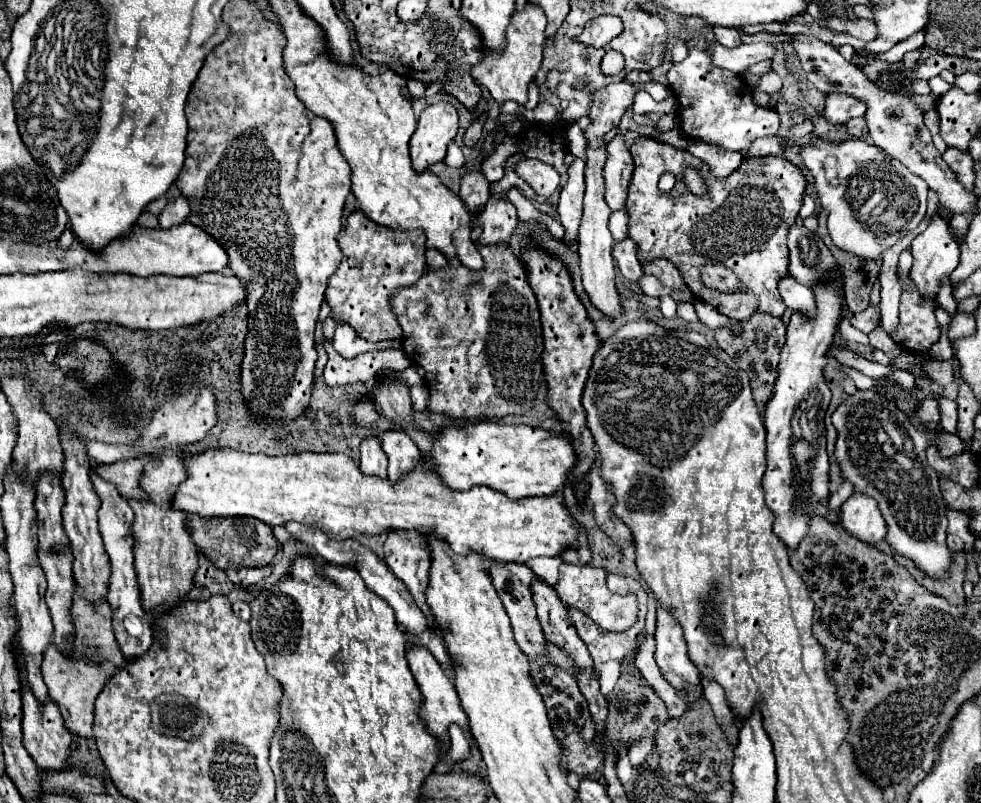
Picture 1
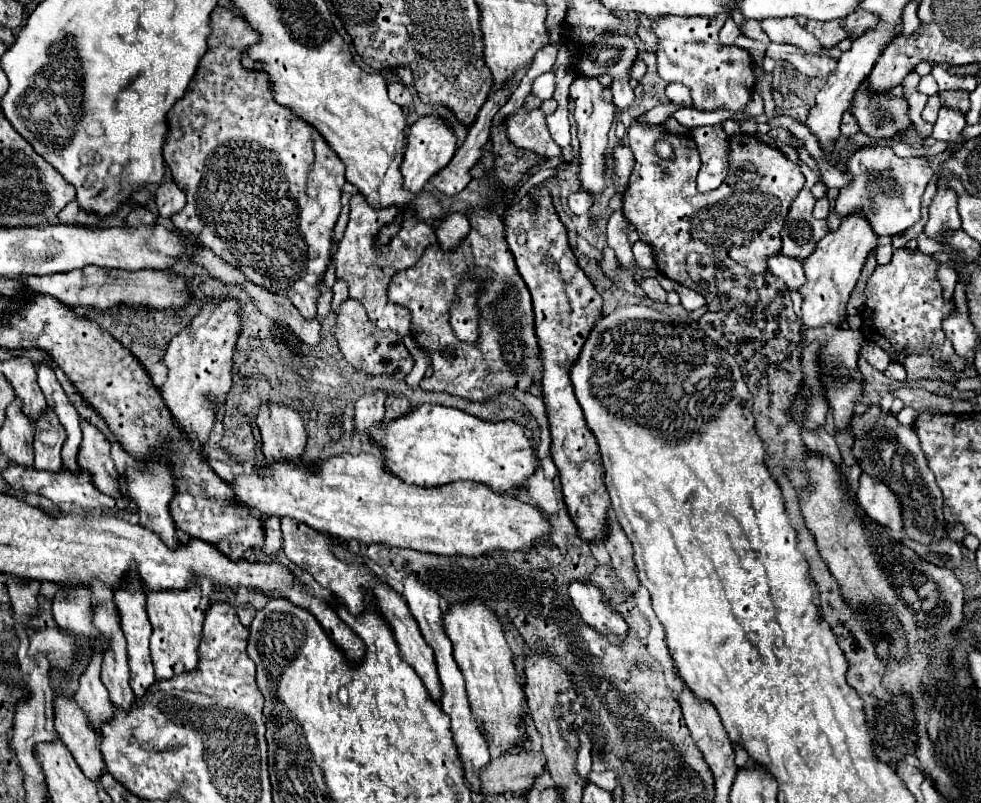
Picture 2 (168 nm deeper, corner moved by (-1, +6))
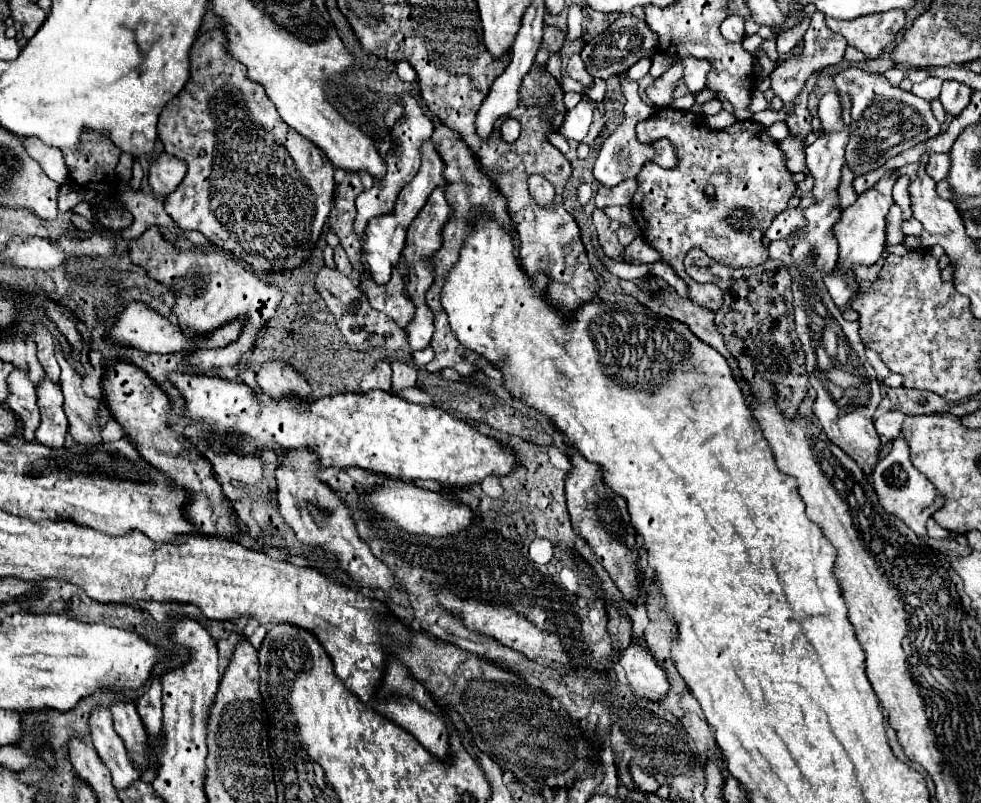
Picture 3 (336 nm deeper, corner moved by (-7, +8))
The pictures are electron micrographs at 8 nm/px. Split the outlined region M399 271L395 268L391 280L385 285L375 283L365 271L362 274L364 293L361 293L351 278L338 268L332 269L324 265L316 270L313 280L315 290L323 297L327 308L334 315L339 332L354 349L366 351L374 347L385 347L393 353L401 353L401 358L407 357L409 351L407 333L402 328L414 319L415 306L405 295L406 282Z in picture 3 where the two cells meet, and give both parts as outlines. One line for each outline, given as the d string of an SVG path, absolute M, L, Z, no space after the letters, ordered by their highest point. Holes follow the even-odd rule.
M324 265L316 270L313 282L315 290L323 297L327 308L334 315L337 328L339 328L339 332L346 339L348 345L358 349L358 351L385 347L393 353L401 353L401 358L407 357L409 351L407 333L391 317L373 309L369 300L366 299L366 294L357 289L349 276L340 272L338 268L332 269Z
M395 268L391 280L385 285L375 283L365 271L362 274L362 290L373 309L388 315L403 328L414 319L415 306L405 295L406 282L399 271Z

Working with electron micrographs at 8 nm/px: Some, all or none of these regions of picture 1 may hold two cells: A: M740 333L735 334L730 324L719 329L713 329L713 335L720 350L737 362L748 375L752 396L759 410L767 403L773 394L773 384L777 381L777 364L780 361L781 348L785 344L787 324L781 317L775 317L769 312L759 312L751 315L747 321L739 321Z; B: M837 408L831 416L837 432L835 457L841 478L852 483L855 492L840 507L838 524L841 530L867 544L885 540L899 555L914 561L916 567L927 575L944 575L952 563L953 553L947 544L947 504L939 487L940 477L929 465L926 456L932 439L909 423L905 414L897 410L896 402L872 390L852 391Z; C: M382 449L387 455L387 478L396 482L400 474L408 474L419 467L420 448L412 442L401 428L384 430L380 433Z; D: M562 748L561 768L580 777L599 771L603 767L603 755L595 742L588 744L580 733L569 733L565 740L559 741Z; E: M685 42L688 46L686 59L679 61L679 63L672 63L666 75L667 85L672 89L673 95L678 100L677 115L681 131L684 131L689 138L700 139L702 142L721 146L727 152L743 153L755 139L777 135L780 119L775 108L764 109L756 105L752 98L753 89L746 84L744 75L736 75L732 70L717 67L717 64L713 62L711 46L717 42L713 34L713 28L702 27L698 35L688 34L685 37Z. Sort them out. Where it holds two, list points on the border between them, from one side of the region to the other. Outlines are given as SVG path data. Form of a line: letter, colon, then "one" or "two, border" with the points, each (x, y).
A: one
B: two, border (855, 492), (867, 494), (877, 503), (877, 507), (886, 525), (885, 539)
C: one
D: one
E: one

